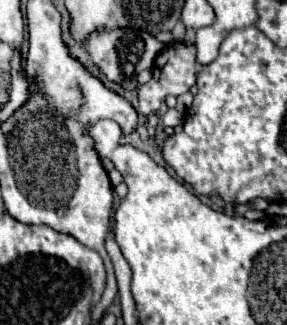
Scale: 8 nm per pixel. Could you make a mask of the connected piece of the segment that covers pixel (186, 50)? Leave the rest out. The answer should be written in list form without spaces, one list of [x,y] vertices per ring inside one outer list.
[[[187,42],[169,44],[153,66],[153,76],[138,89],[138,112],[149,116],[157,112],[167,94],[179,96],[195,84],[195,46]]]

